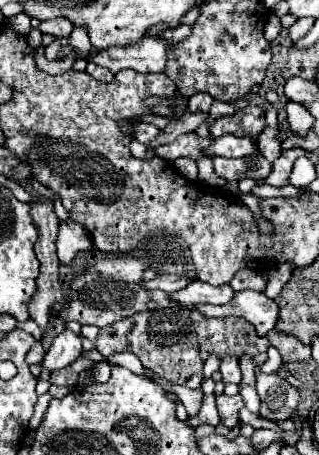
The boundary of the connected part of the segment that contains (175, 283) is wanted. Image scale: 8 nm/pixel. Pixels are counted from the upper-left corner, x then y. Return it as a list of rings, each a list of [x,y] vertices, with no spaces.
[[[159,275],[159,277],[155,277],[149,283],[141,281],[141,285],[147,287],[147,289],[161,289],[161,291],[167,291],[167,293],[179,291],[179,289],[187,287],[189,283],[191,283],[191,279],[183,277],[183,275]]]

